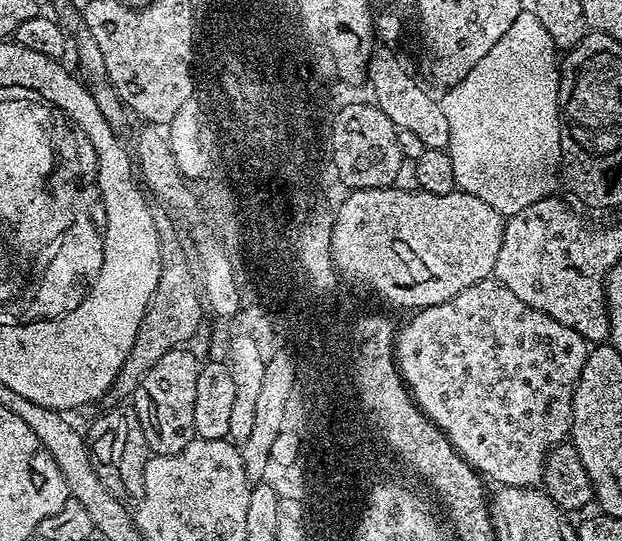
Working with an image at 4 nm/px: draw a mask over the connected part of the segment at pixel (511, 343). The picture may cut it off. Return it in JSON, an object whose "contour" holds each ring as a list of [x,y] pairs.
{"contour":[[[492,278],[483,279],[480,283],[463,289],[446,303],[434,307],[422,307],[414,319],[401,323],[396,332],[396,362],[400,375],[405,382],[412,399],[420,407],[425,418],[451,441],[451,445],[466,459],[486,480],[494,479],[494,484],[505,487],[537,487],[545,473],[545,457],[549,448],[566,442],[573,421],[573,389],[576,387],[585,358],[589,356],[590,344],[575,329],[555,321],[547,313],[519,301],[511,289]]]}

